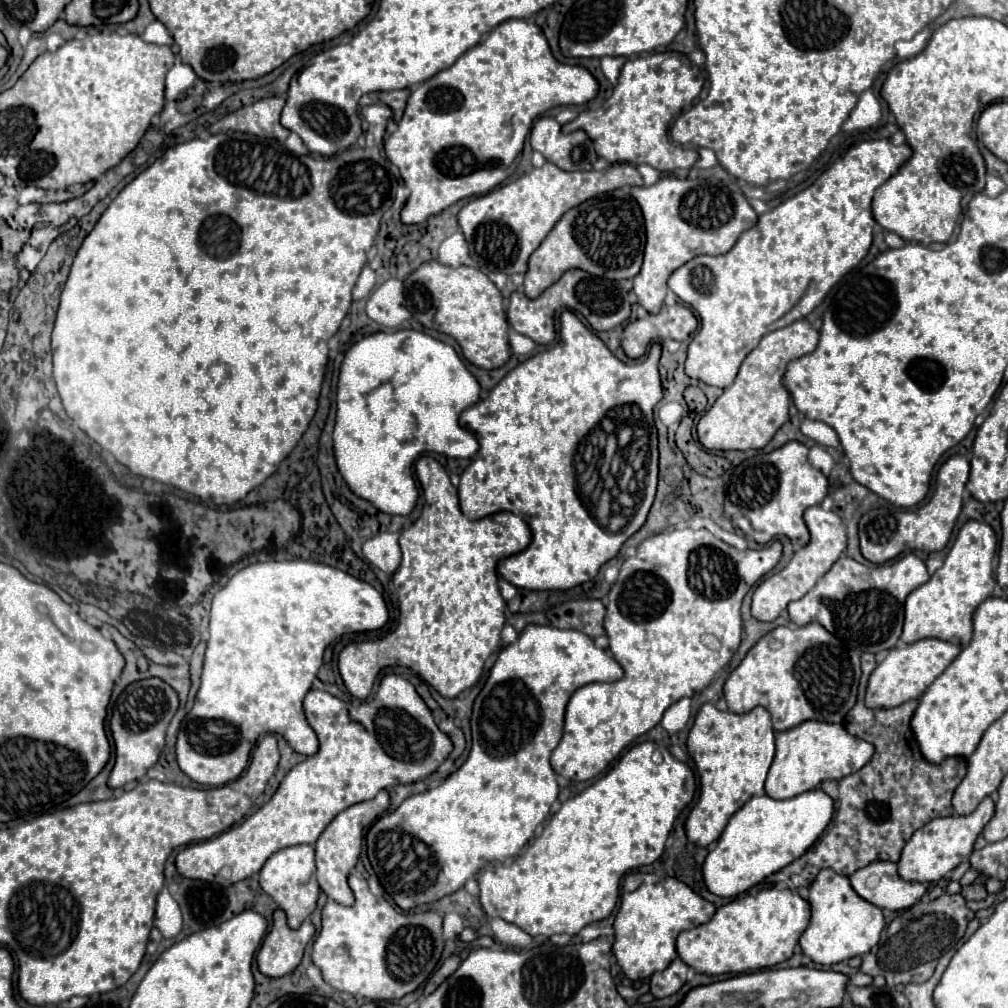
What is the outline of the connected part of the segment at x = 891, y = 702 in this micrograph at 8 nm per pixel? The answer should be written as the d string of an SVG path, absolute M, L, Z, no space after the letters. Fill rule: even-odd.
M924 638L912 644L896 646L888 652L886 660L880 662L868 678L866 688L866 706L868 708L894 708L912 698L920 698L924 688L944 672L944 668L958 656L960 648L956 644L938 640L938 638Z

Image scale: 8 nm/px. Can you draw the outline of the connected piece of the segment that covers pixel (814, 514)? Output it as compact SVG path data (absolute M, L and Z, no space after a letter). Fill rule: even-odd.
M812 506L804 512L804 522L810 530L810 542L792 556L790 564L784 570L766 578L752 594L752 616L756 620L762 620L762 622L776 620L780 616L780 612L788 606L788 602L800 600L808 590L812 590L814 584L832 568L832 564L846 550L846 528L836 512L822 510L820 506Z

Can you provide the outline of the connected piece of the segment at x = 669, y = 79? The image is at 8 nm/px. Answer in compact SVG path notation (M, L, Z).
M648 54L630 58L618 76L618 86L600 110L582 112L576 120L562 126L562 132L584 130L592 140L596 154L606 162L630 162L648 164L660 172L672 172L676 168L692 168L698 160L696 150L684 150L672 144L666 134L666 122L676 116L686 104L690 104L704 86L704 76L690 60L682 60L682 66L674 72L662 72L660 64L668 54Z

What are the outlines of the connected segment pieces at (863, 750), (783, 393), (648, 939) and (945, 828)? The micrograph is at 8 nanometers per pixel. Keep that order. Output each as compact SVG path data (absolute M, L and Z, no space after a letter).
M808 720L796 728L776 734L776 756L770 766L764 790L774 800L786 800L816 788L824 780L840 780L858 772L872 758L874 748L866 740L854 738L842 724Z
M806 318L792 322L790 326L784 326L780 330L774 330L770 334L766 334L760 344L744 358L740 372L736 376L736 380L732 382L732 386L728 386L722 396L714 402L714 406L700 418L696 430L698 430L698 440L704 448L708 450L758 450L764 448L772 436L776 434L776 430L788 420L788 408L790 408L790 394L782 384L782 376L786 372L786 366L790 360L796 360L808 352L812 352L818 346L818 332L810 326L810 322Z
M633 871L623 879L620 904L614 932L616 940L612 946L612 954L618 960L618 966L630 980L650 978L654 972L662 972L676 958L676 936L682 930L696 928L708 922L716 908L708 900L700 898L692 892L684 882L666 876L660 882L652 882L646 878L654 878L652 874Z
M984 798L972 814L966 816L948 816L948 818L934 818L920 830L912 834L906 842L902 856L898 860L898 874L904 880L914 882L938 882L946 874L950 874L962 860L966 860L972 850L978 834L994 816L994 802L992 798Z

